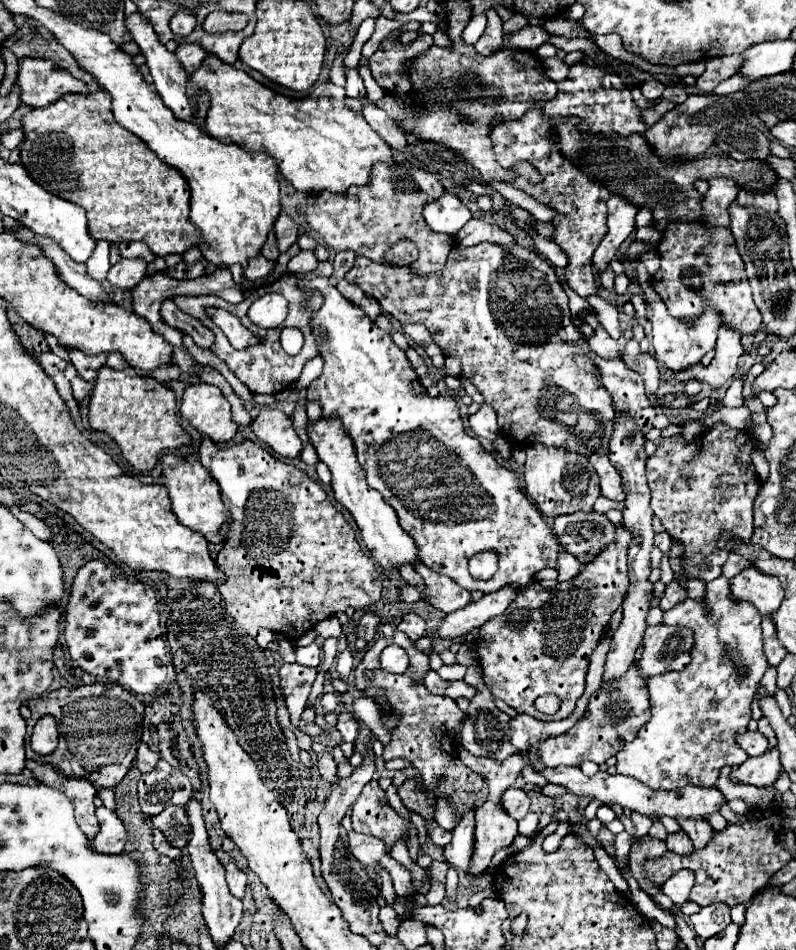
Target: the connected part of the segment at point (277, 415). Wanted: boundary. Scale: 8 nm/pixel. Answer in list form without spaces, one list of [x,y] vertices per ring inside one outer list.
[[[263,408],[259,416],[253,418],[251,430],[263,444],[267,444],[275,454],[283,458],[295,458],[303,448],[291,426],[291,418],[281,410]]]

